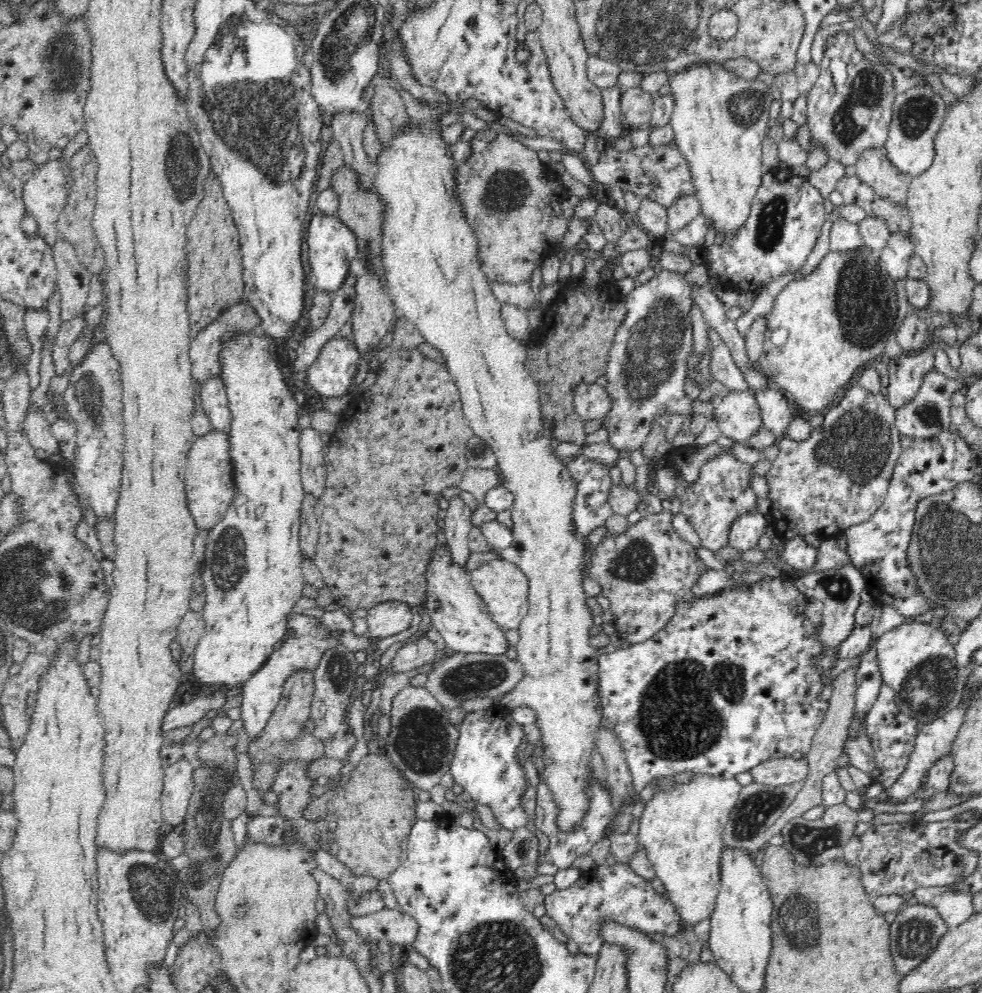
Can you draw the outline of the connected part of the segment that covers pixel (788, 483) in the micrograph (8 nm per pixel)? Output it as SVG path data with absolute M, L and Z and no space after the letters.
M853 383L841 395L835 406L832 406L825 415L824 428L811 431L811 435L803 441L794 441L788 436L782 436L777 442L779 453L775 460L772 461L772 468L767 473L767 482L770 486L769 500L771 500L771 509L769 516L771 524L776 534L782 540L792 540L795 537L803 537L804 534L816 534L821 540L829 538L837 538L846 529L851 526L865 523L876 512L884 502L885 494L892 480L892 473L897 463L898 457L901 455L901 436L895 425L896 410L890 406L887 396L881 393L870 393L867 389L861 388Z

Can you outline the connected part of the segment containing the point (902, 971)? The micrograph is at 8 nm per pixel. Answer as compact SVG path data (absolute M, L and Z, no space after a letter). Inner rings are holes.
M926 904L907 905L900 909L889 924L890 954L896 972L900 977L906 976L911 970L919 967L938 946L939 940L948 931L945 920L934 906Z

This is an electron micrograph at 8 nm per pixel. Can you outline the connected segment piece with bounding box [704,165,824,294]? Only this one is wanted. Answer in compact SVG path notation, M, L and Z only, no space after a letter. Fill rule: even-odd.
M784 165L778 171L763 173L750 206L750 214L738 230L728 234L718 232L714 243L704 248L708 275L712 271L724 289L738 294L758 294L776 278L794 275L804 268L824 224L824 199L820 191Z

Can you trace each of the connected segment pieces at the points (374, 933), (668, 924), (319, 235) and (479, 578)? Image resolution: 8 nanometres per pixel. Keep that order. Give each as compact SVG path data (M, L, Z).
M386 906L365 916L351 917L349 921L350 927L364 940L385 940L407 948L415 941L419 929L419 924L412 915Z
M617 863L617 866L611 868L600 866L590 872L581 872L578 880L568 888L555 890L545 896L543 904L547 915L554 919L567 938L578 944L584 954L598 953L601 949L602 939L598 935L600 920L613 920L643 933L676 936L685 931L685 924L668 898L660 894L648 879L638 876L623 863Z
M317 214L309 224L306 239L308 246L308 261L310 264L311 279L314 280L316 291L335 294L342 288L350 272L350 265L358 253L358 239L356 235L343 225L335 215Z
M506 559L492 560L492 562L487 562L480 568L473 570L470 580L474 591L486 603L486 609L493 621L504 630L518 629L529 609L528 579L520 571L520 568Z

